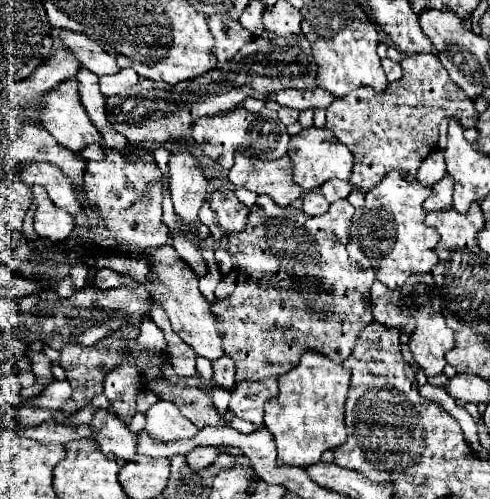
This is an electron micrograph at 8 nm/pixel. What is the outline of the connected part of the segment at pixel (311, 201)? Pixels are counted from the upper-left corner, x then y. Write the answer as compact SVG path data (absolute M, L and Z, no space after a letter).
M311 190L303 196L303 212L307 216L321 216L329 210L329 202L323 198L319 190Z

